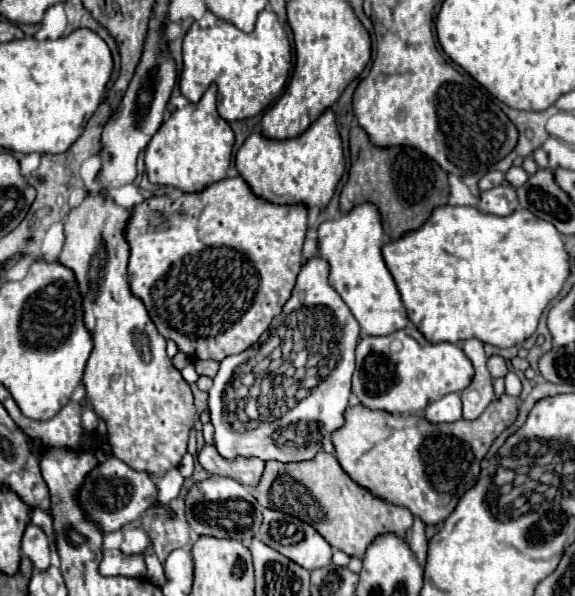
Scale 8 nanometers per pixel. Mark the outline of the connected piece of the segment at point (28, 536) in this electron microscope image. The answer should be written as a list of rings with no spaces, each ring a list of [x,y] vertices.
[[[29,523],[25,527],[23,533],[23,555],[29,557],[35,565],[35,569],[45,571],[51,563],[49,563],[49,537],[45,535],[45,531],[33,523]]]

